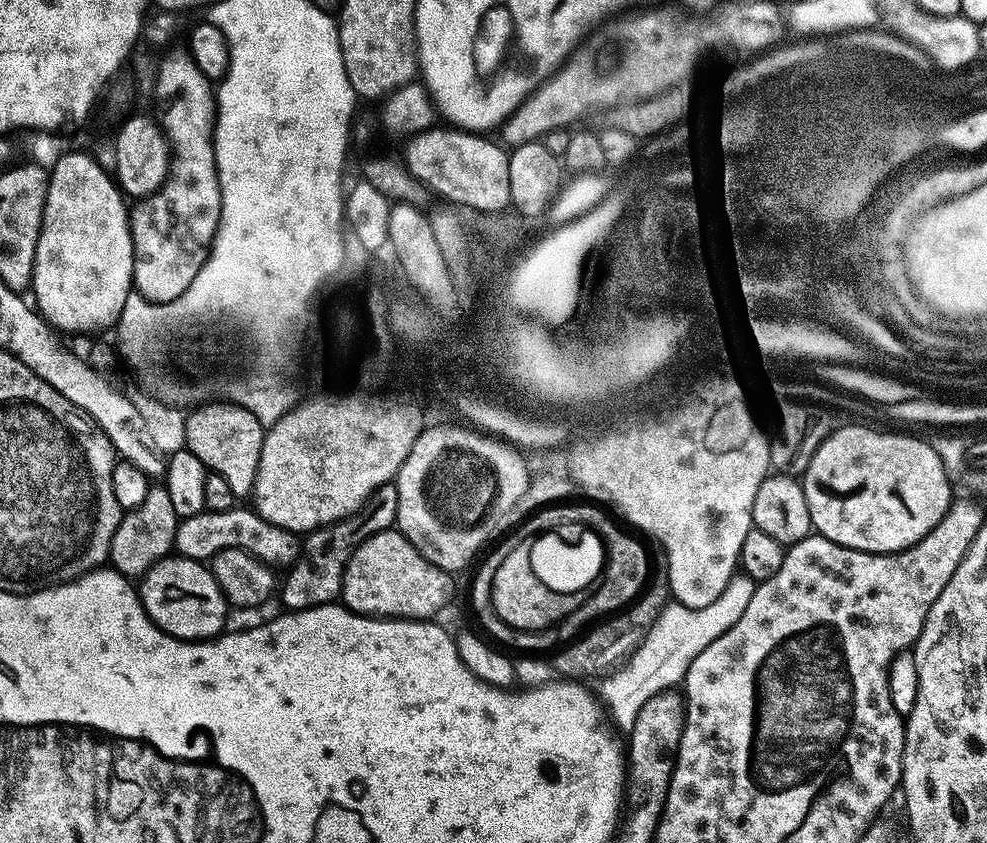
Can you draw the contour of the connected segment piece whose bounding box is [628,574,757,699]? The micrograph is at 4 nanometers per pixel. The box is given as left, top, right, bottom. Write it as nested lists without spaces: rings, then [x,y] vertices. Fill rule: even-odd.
[[[736,574],[714,602],[701,609],[690,609],[677,602],[665,604],[646,638],[636,647],[636,653],[628,659],[629,664],[636,664],[636,688],[632,688],[632,692],[650,699],[654,694],[675,689],[688,673],[690,662],[742,618],[750,598],[754,598],[756,585],[757,581],[749,576]]]

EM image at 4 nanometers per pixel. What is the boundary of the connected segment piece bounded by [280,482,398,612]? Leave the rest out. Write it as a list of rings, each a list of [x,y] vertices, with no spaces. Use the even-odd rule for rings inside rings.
[[[395,483],[383,484],[352,516],[339,520],[336,524],[328,524],[325,528],[307,533],[302,544],[303,555],[307,558],[308,568],[294,565],[287,569],[288,577],[282,580],[283,592],[280,592],[283,607],[297,612],[307,608],[317,608],[323,604],[331,604],[341,595],[344,587],[344,571],[358,546],[379,532],[389,531],[396,523],[398,514],[398,490]]]

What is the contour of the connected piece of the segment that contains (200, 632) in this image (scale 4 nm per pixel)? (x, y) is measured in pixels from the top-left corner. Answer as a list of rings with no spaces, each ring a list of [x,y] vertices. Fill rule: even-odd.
[[[169,554],[143,574],[138,591],[150,619],[164,632],[180,640],[210,640],[224,632],[224,619],[230,605],[212,577],[211,567],[201,561]]]

